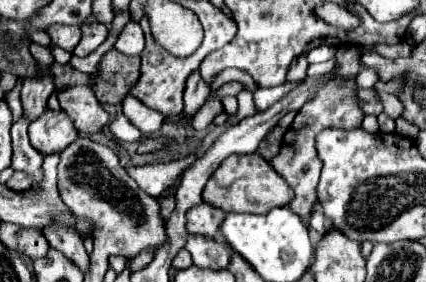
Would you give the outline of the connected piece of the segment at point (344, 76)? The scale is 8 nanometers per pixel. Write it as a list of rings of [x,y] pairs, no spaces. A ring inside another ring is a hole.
[[[347,44],[337,50],[333,78],[329,78],[315,92],[315,96],[307,104],[303,104],[303,108],[297,112],[291,128],[283,136],[279,154],[271,162],[271,166],[291,184],[295,198],[291,200],[289,208],[293,212],[297,212],[297,216],[301,216],[301,220],[305,220],[305,224],[309,222],[311,212],[317,206],[317,184],[319,184],[319,174],[321,174],[321,160],[315,150],[317,134],[325,128],[359,128],[365,118],[365,112],[359,106],[357,84],[355,84],[355,78],[361,72],[361,68],[363,68],[361,52],[357,46]]]

